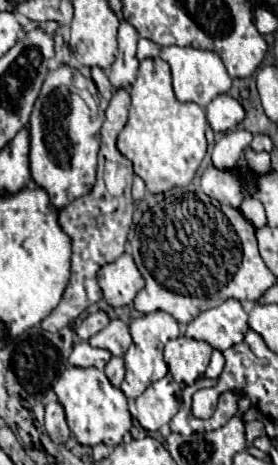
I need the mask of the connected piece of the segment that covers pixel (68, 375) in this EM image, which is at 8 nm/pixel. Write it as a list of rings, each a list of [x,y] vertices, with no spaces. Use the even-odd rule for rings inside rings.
[[[67,368],[53,384],[53,390],[65,408],[67,414],[67,426],[75,440],[83,446],[95,446],[105,444],[109,448],[121,444],[125,432],[131,428],[131,414],[127,410],[127,398],[125,394],[115,388],[107,376],[97,368]]]

